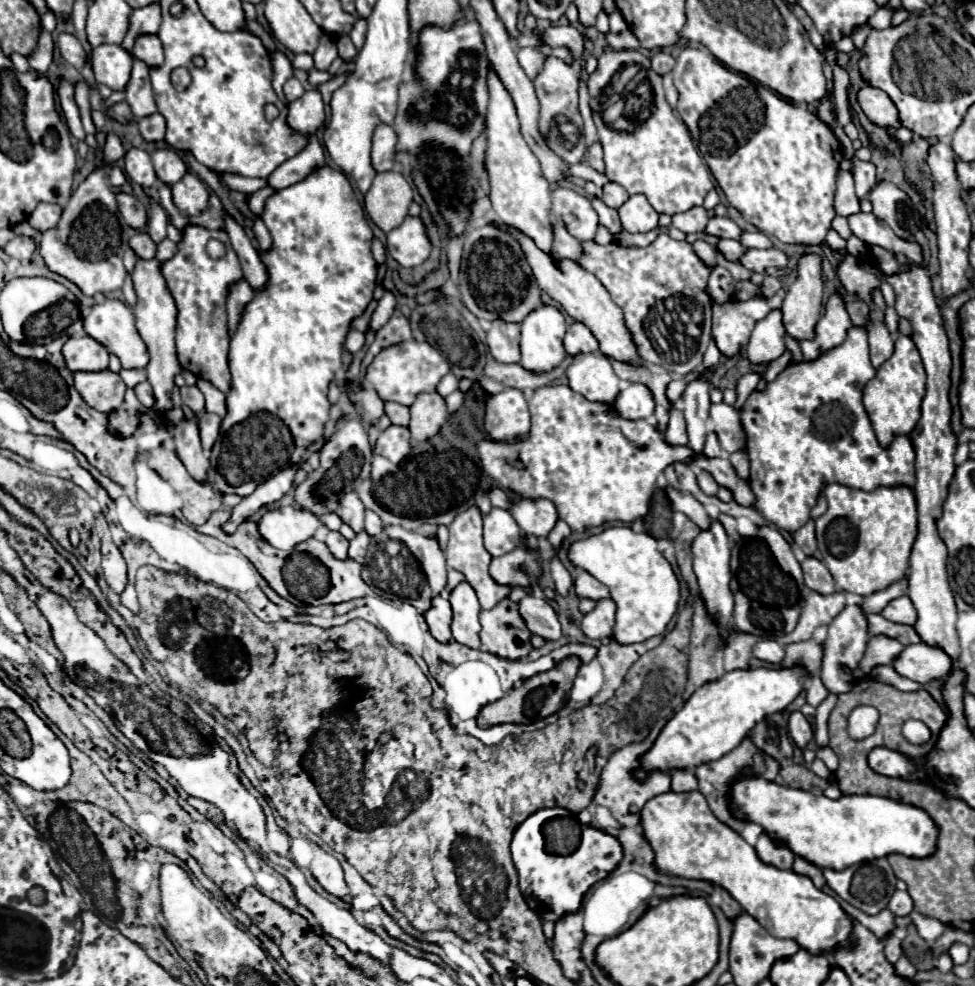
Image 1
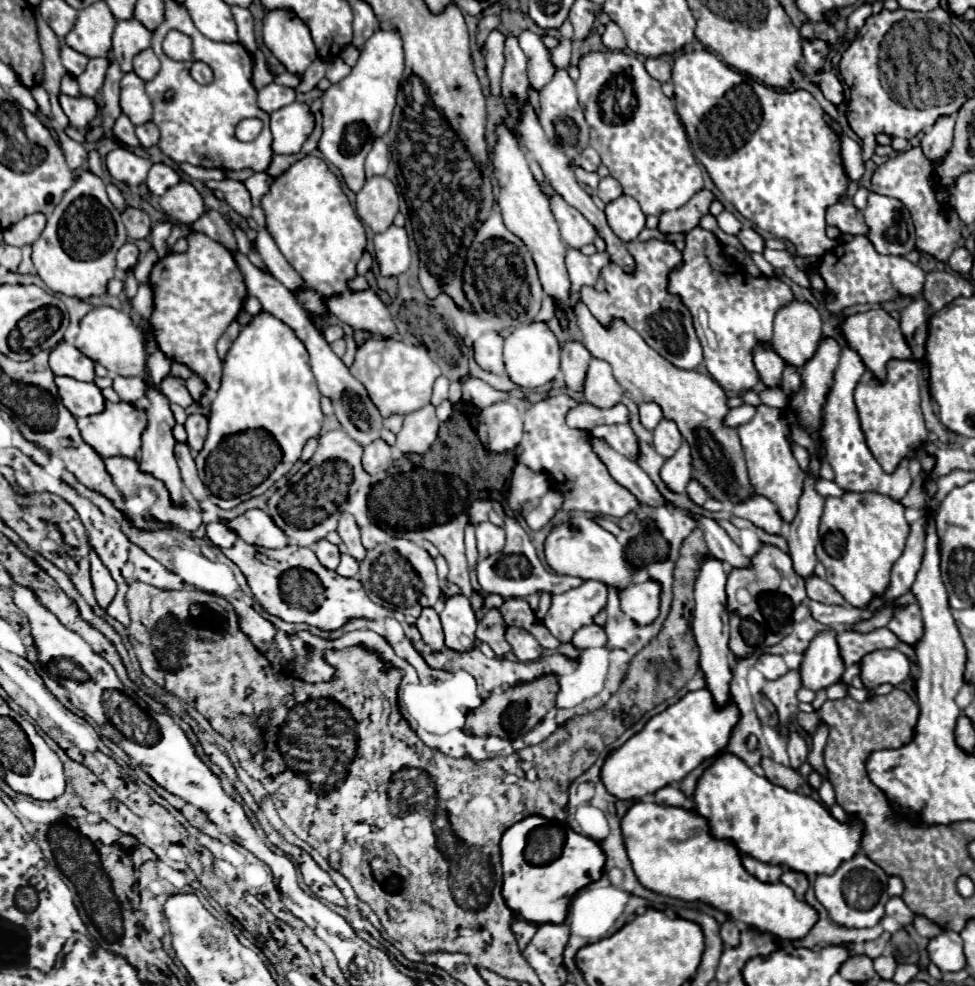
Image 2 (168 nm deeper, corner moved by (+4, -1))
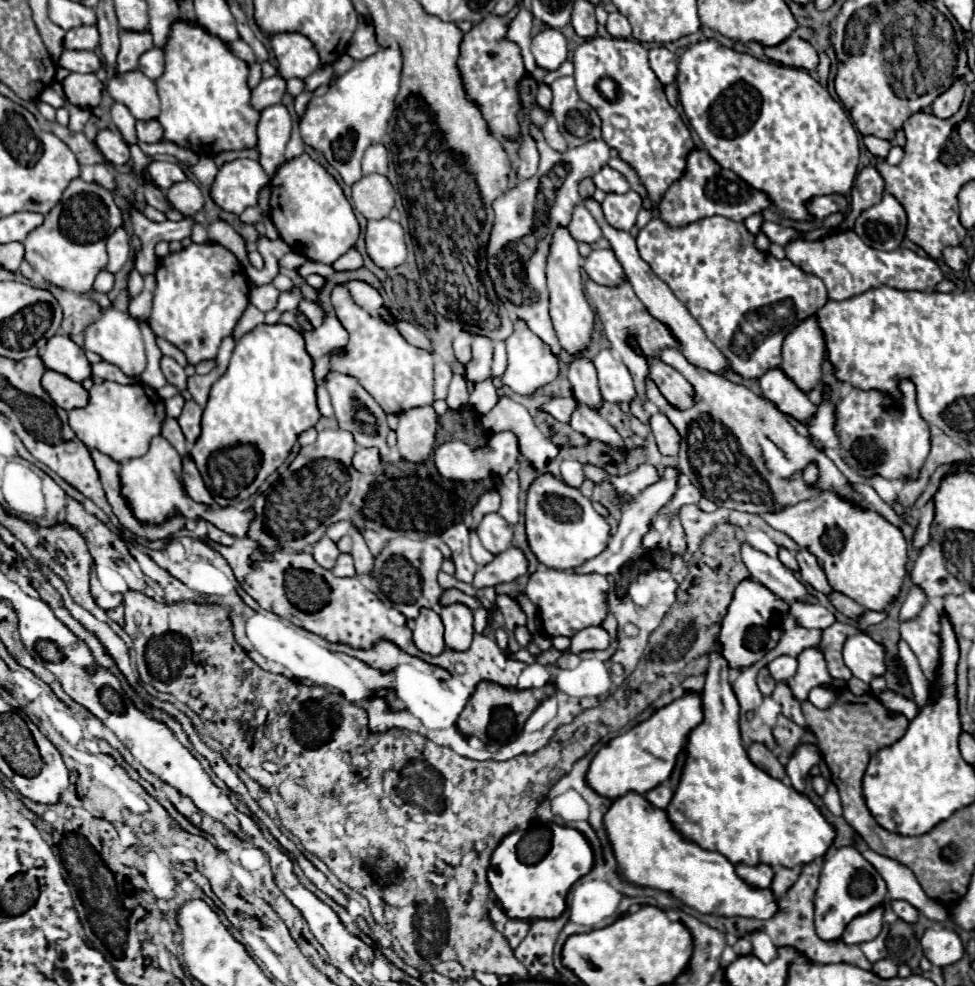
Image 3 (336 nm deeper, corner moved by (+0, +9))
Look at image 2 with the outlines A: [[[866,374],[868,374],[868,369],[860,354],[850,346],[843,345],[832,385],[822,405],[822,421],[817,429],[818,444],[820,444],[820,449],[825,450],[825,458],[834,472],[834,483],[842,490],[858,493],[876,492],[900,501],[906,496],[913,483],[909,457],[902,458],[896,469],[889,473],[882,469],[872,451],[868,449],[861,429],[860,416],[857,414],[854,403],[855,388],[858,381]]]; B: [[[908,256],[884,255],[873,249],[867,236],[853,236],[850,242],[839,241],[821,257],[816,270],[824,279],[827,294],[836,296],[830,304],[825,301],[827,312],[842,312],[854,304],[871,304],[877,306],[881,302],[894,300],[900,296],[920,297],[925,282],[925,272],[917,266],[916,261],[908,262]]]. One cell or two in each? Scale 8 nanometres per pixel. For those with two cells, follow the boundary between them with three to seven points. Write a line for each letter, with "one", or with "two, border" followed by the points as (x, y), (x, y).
A: one
B: one

